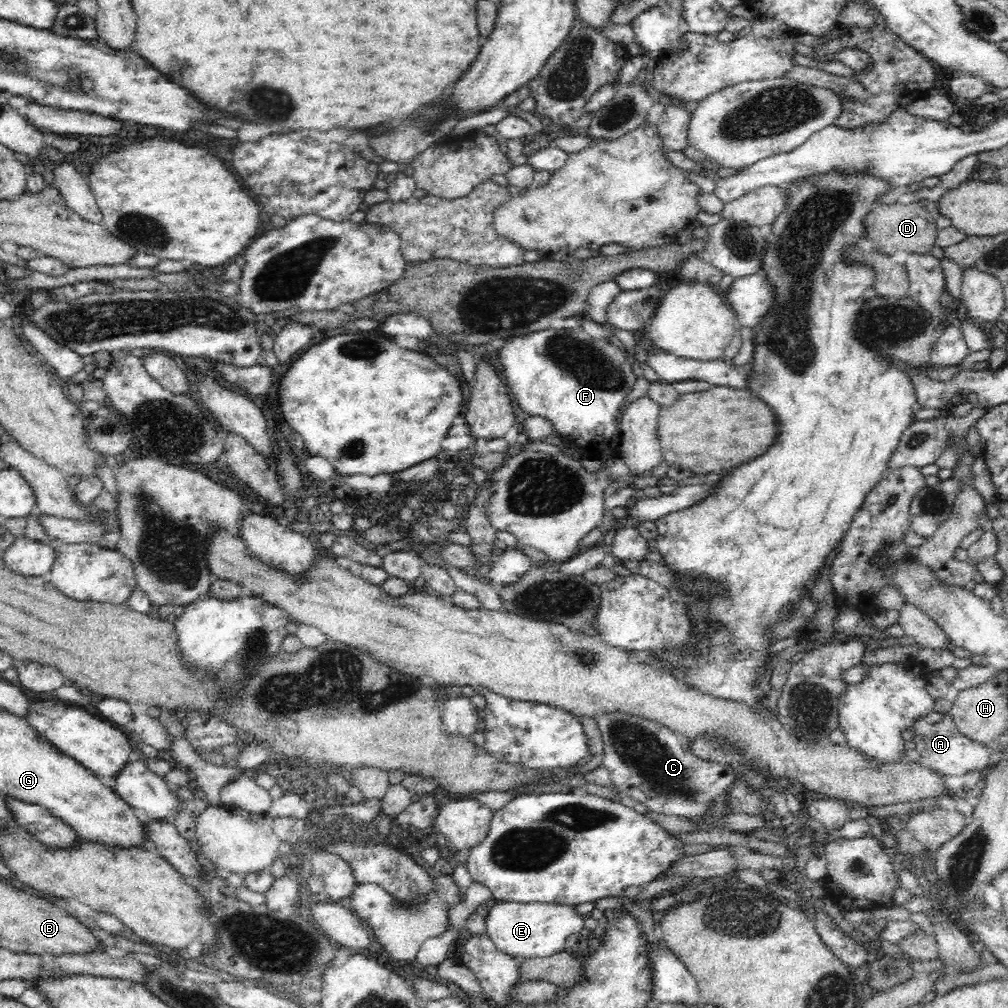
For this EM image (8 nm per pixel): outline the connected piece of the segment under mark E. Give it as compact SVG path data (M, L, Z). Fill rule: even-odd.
M492 902L485 917L485 932L494 946L516 959L546 958L563 950L566 936L580 932L582 916L570 903L552 902Z

